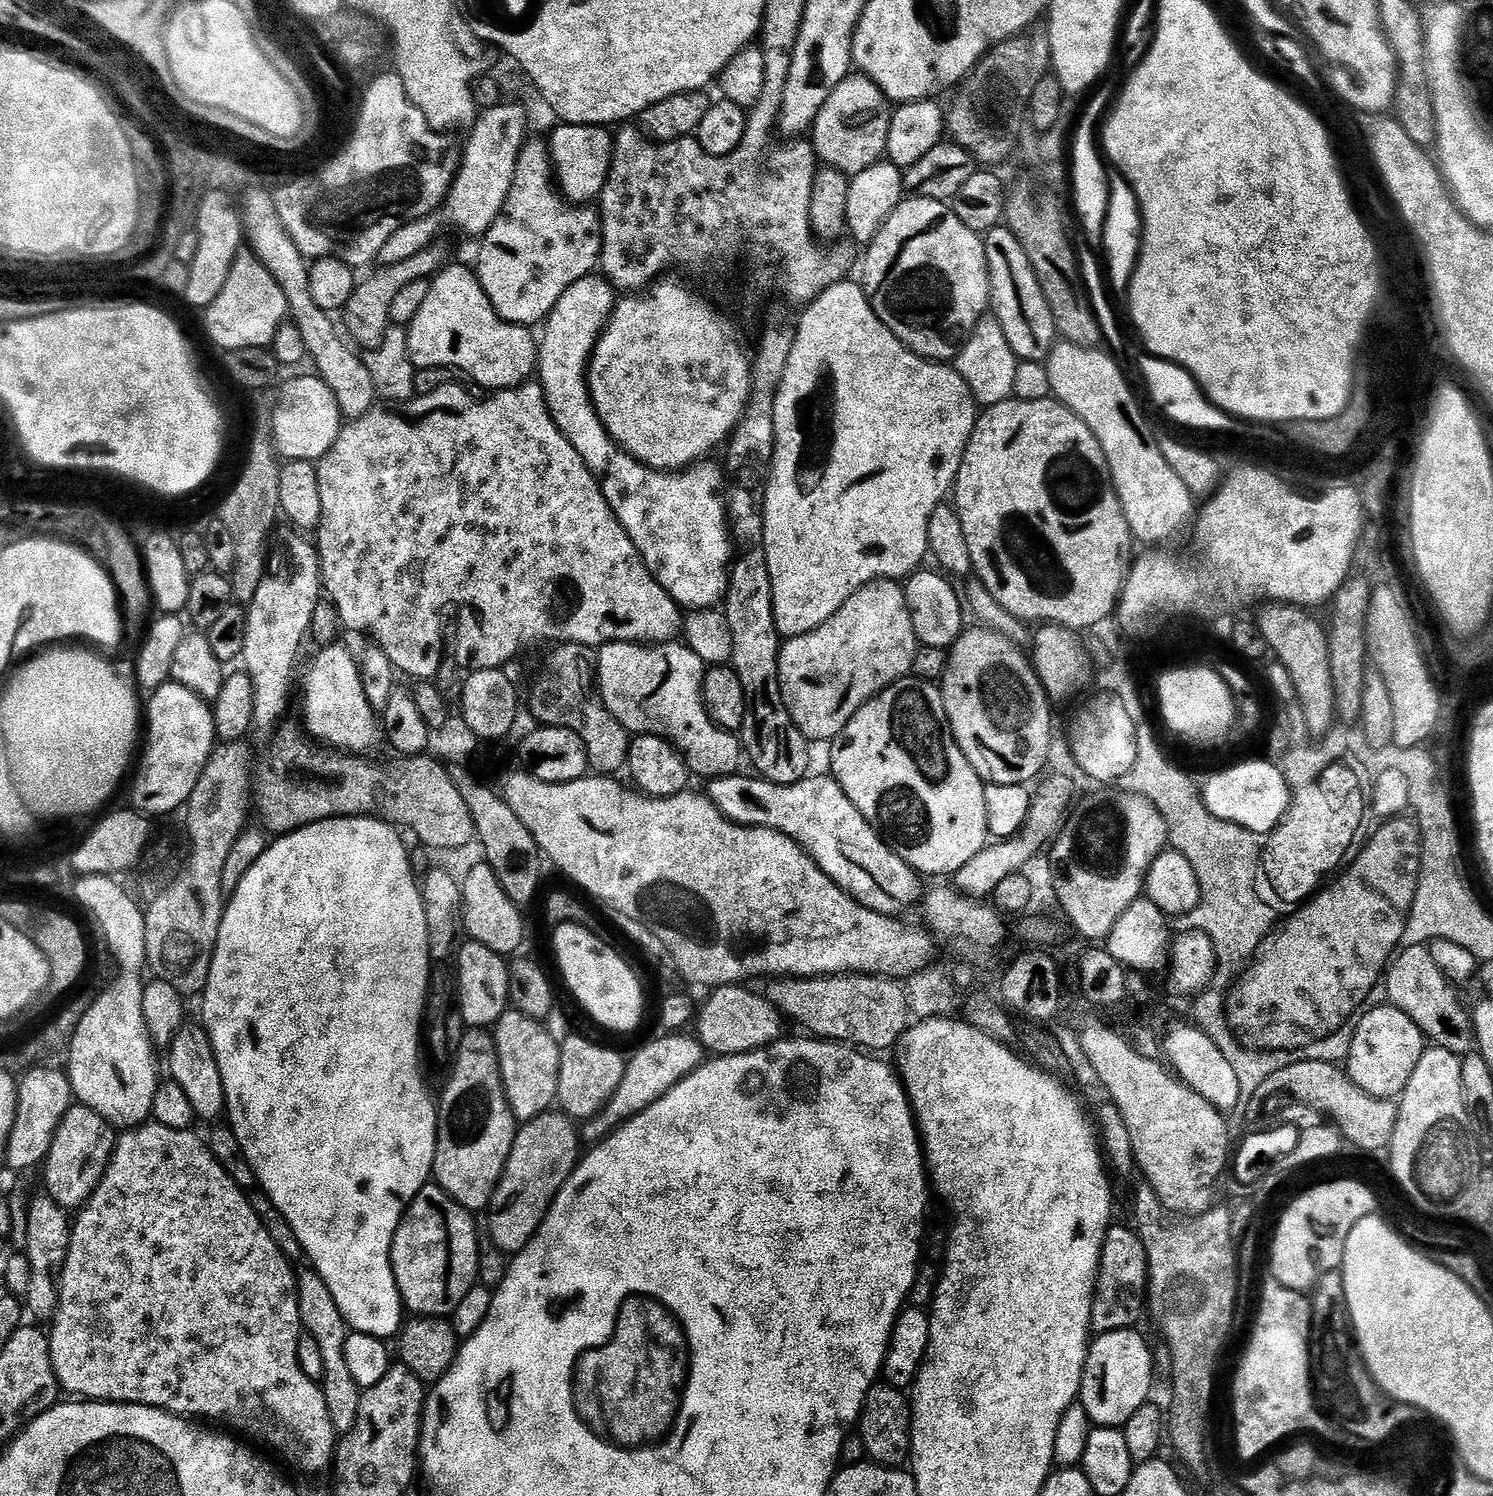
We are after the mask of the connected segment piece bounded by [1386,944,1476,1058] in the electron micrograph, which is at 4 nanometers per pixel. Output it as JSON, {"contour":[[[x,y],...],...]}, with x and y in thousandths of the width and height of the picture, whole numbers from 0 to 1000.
{"contour":[[[950,631],[940,634],[929,648],[928,658],[930,660],[930,670],[944,679],[961,700],[971,702],[979,707],[988,701],[987,677],[981,674],[980,670],[975,666],[976,661],[969,654],[969,651],[963,648],[963,643],[960,643],[956,632]]]}

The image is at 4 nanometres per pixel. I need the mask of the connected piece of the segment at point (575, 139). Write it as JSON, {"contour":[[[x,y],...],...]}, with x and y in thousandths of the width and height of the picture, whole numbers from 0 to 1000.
{"contour":[[[379,82],[371,85],[368,89],[368,104],[372,120],[378,132],[384,136],[396,137],[406,124],[410,113],[411,101],[411,91],[407,85]]]}

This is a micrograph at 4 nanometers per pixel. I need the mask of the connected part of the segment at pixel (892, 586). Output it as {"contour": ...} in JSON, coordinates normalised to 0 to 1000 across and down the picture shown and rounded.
{"contour":[[[599,388],[577,392],[551,418],[522,431],[522,461],[533,487],[543,496],[559,495],[581,468],[612,449],[614,434],[605,392]]]}

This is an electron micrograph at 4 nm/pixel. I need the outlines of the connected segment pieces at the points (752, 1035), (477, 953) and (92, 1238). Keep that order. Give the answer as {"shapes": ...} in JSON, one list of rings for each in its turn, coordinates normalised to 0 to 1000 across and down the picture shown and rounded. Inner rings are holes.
{"shapes":[[[[498,659],[480,660],[468,674],[465,682],[466,692],[478,707],[508,703],[526,692],[526,682],[522,673],[500,661]]],[[[314,628],[313,630],[309,630],[304,639],[304,649],[307,660],[307,676],[308,674],[308,679],[314,684],[314,688],[327,689],[341,676],[343,658],[342,644],[338,640],[319,628]]],[[[104,750],[97,751],[93,754],[90,754],[82,757],[80,763],[77,763],[76,767],[74,770],[72,779],[70,782],[70,787],[67,789],[66,793],[62,797],[62,800],[59,801],[58,805],[53,808],[52,814],[47,821],[47,828],[46,830],[46,840],[43,842],[43,848],[39,854],[39,863],[40,864],[40,871],[38,872],[38,878],[33,883],[35,890],[32,893],[32,899],[33,900],[33,908],[38,916],[38,922],[40,923],[40,927],[44,931],[49,930],[49,934],[56,934],[59,937],[69,937],[70,939],[94,939],[101,941],[108,941],[109,944],[115,944],[116,947],[123,947],[124,948],[134,948],[131,947],[137,947],[139,949],[148,949],[150,952],[153,952],[155,955],[161,955],[166,960],[172,960],[177,965],[180,965],[182,968],[186,968],[194,978],[198,981],[202,981],[204,984],[214,984],[217,981],[222,979],[224,976],[224,971],[226,965],[226,958],[222,954],[221,945],[219,944],[218,934],[215,926],[209,922],[203,917],[200,912],[200,898],[202,895],[202,886],[201,884],[201,871],[198,867],[198,854],[199,851],[196,850],[194,842],[190,840],[189,836],[184,832],[181,825],[177,822],[177,818],[169,807],[169,803],[166,799],[163,800],[163,797],[153,787],[153,782],[151,779],[142,772],[140,765],[137,765],[131,759],[129,755],[123,756],[122,755],[113,755],[110,752]]]]}

